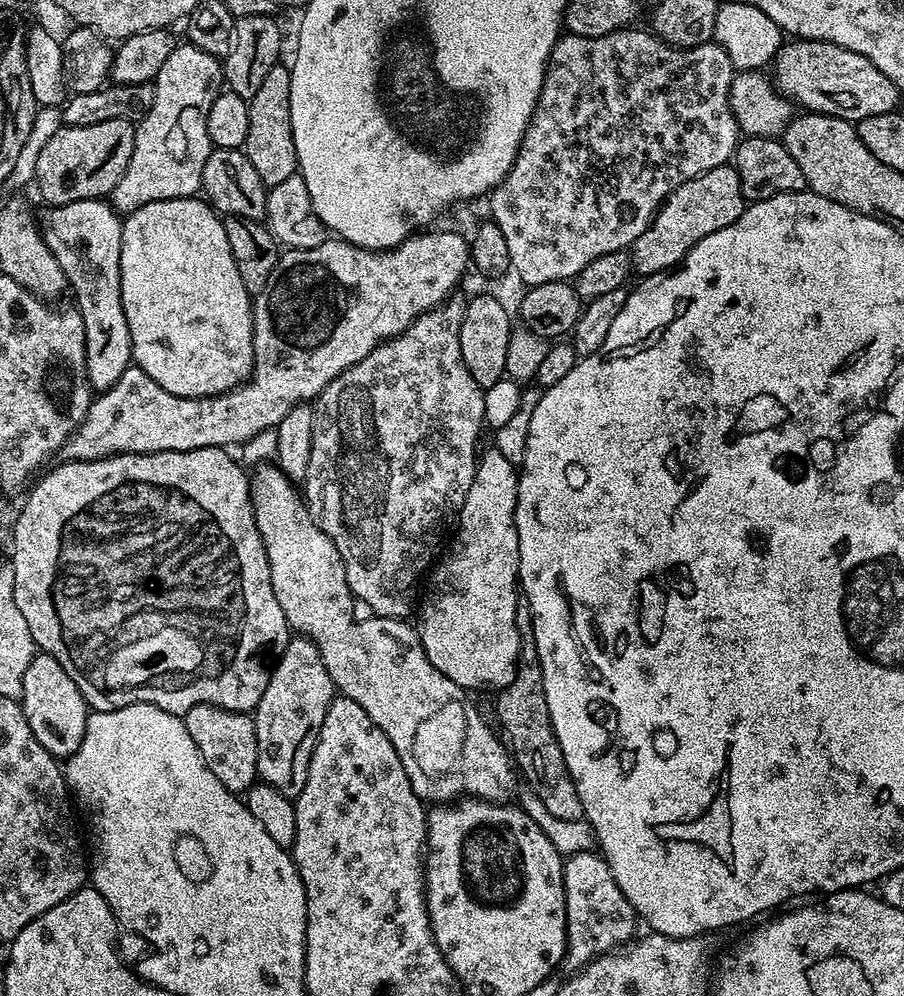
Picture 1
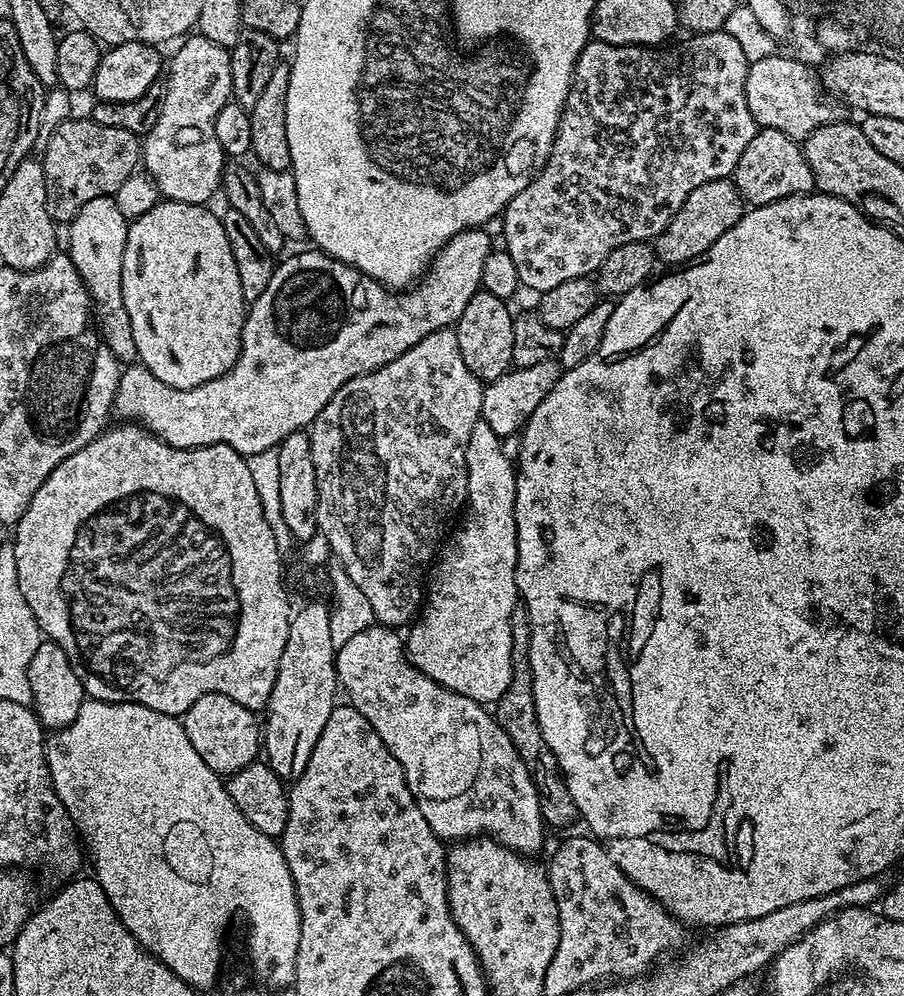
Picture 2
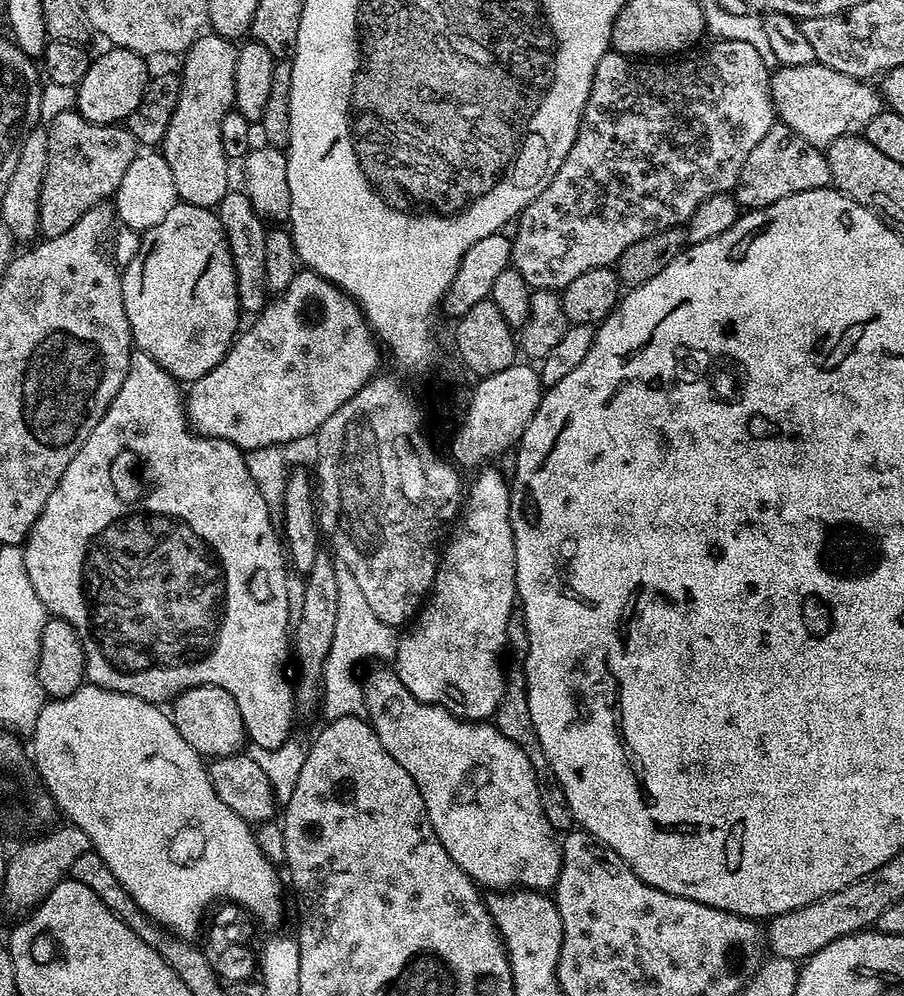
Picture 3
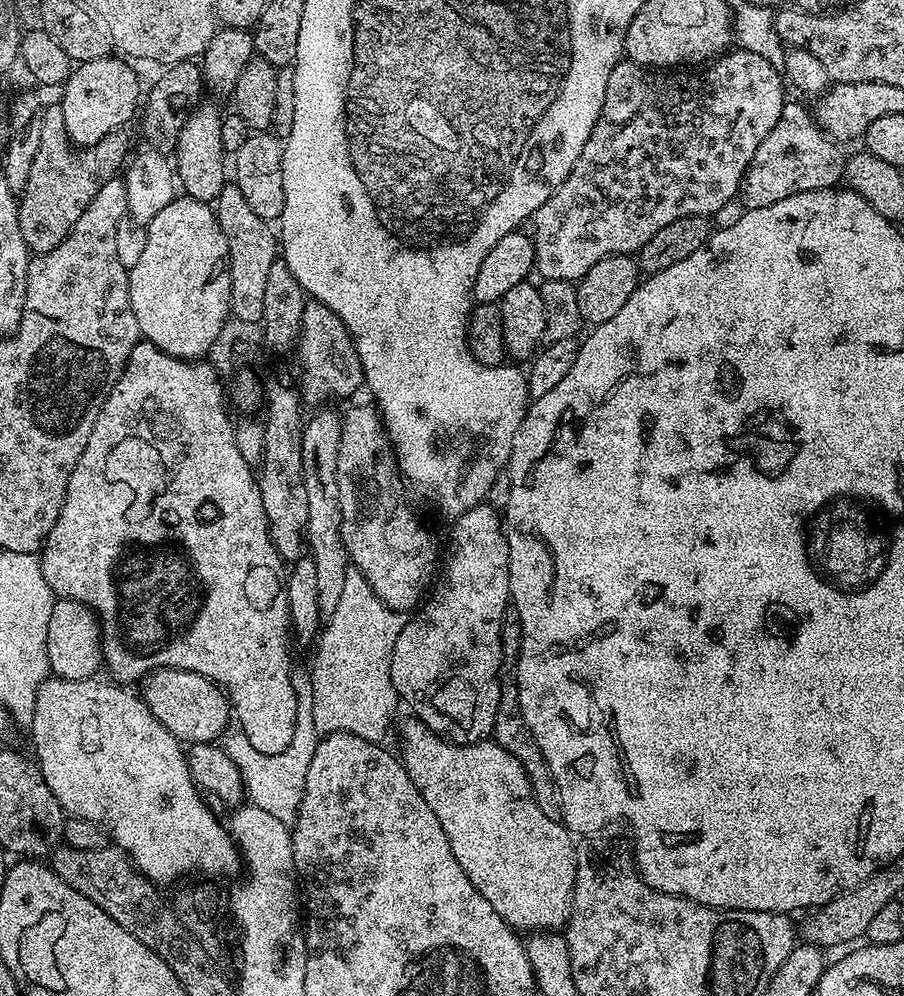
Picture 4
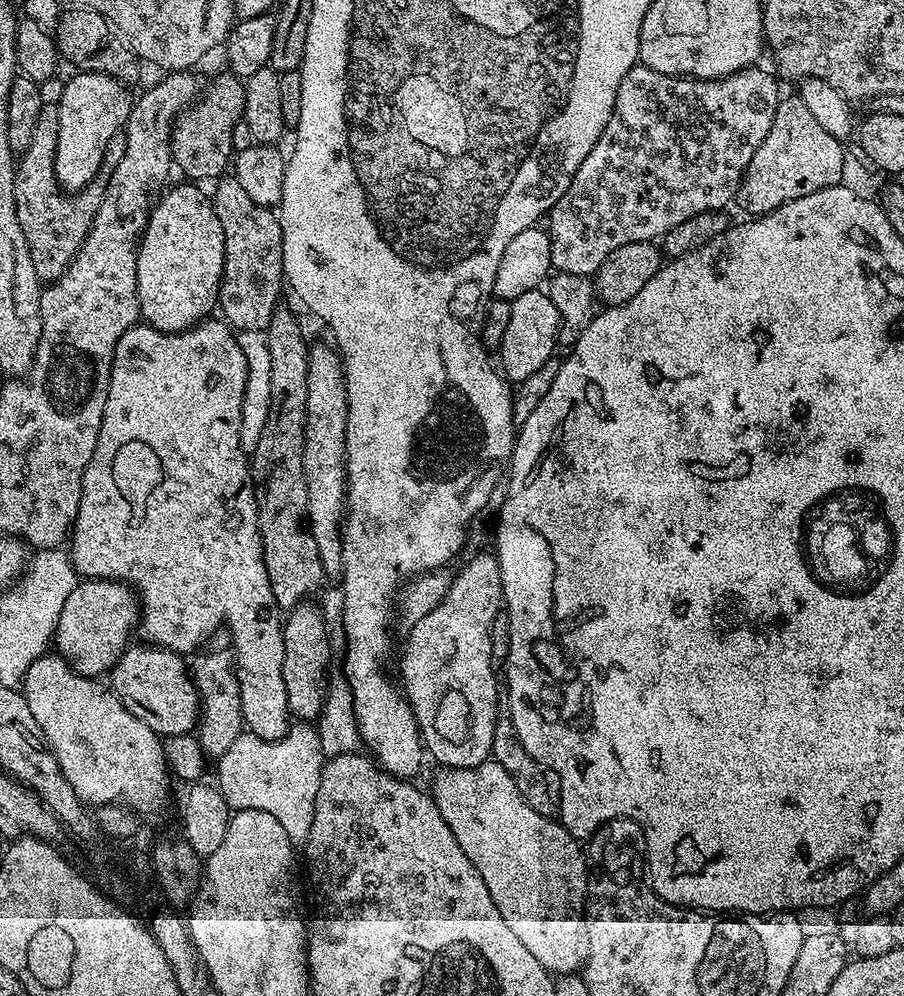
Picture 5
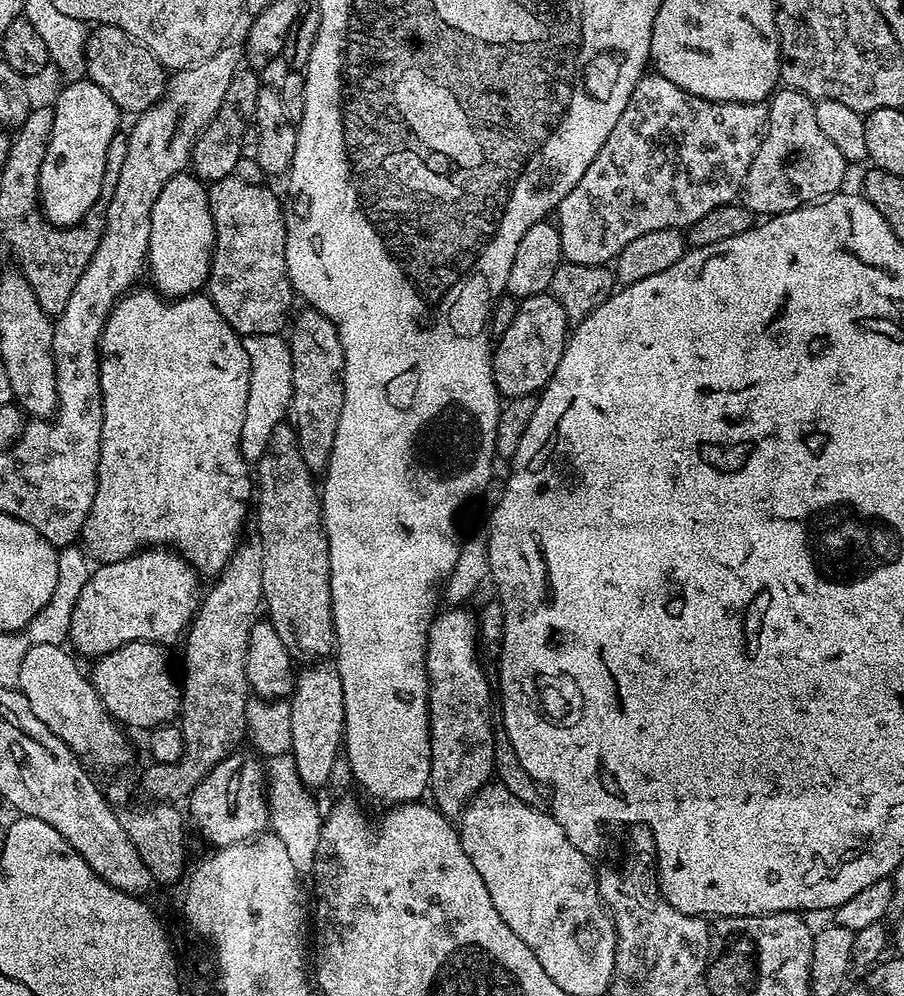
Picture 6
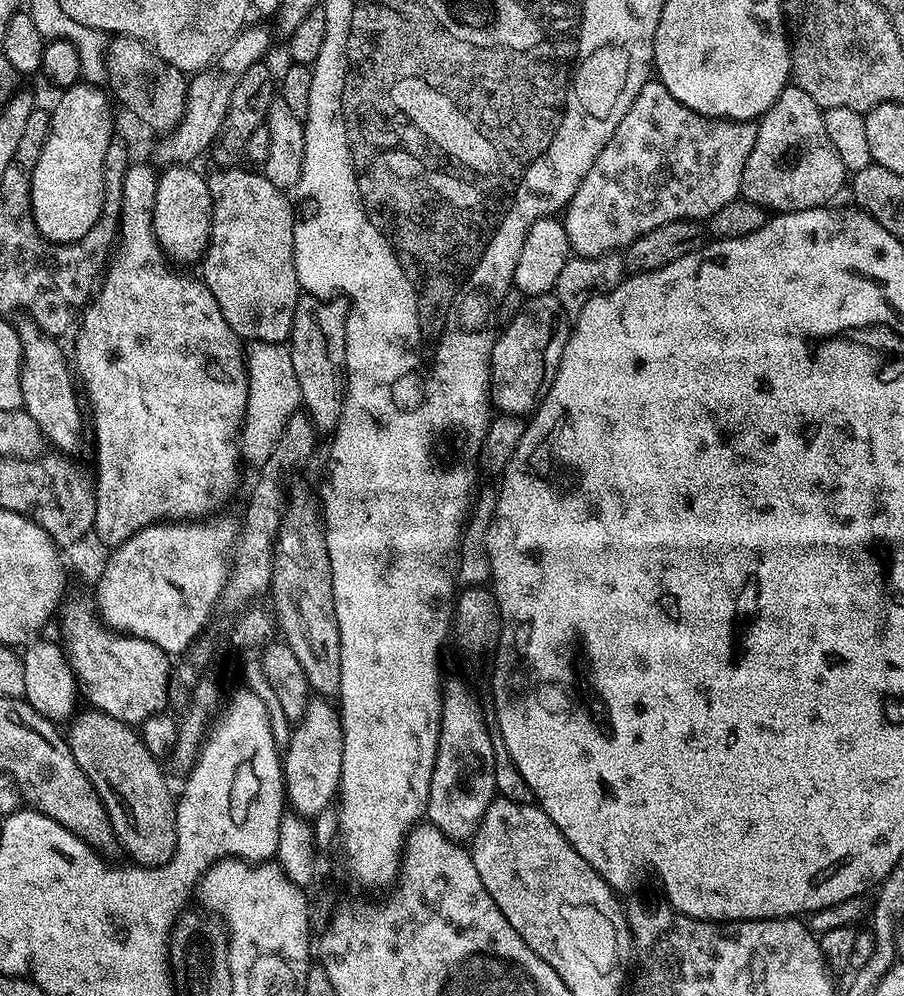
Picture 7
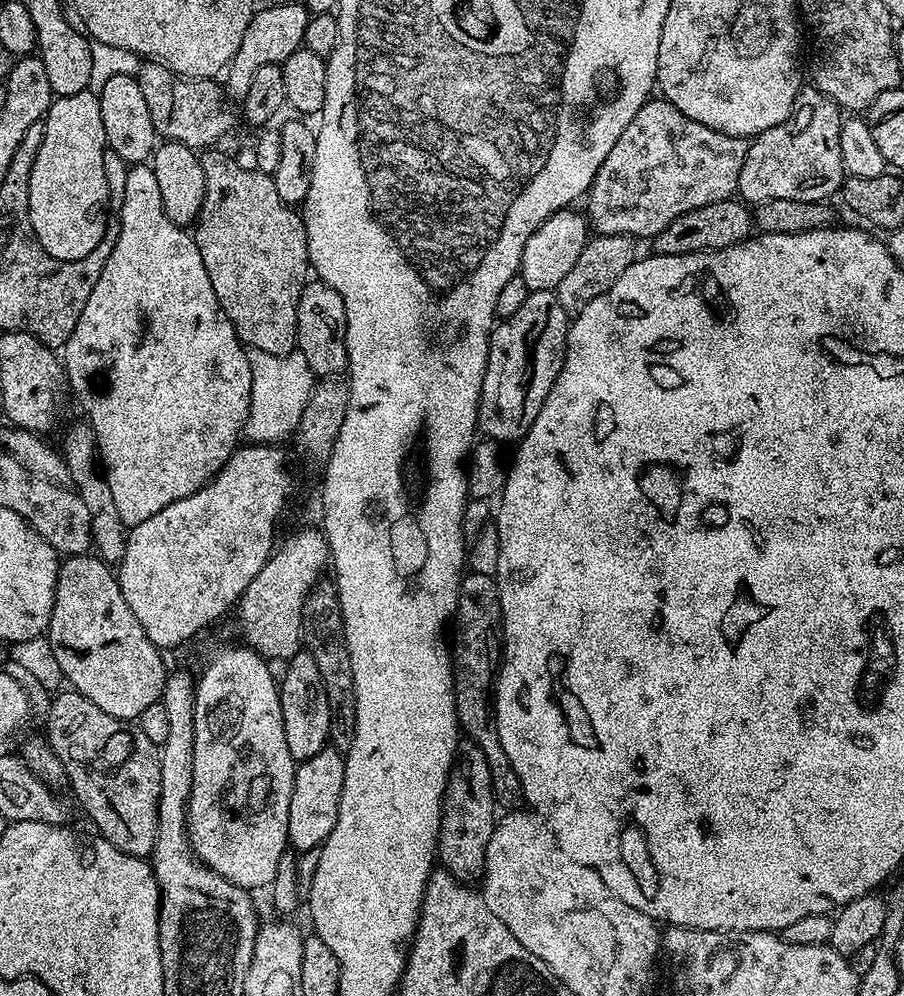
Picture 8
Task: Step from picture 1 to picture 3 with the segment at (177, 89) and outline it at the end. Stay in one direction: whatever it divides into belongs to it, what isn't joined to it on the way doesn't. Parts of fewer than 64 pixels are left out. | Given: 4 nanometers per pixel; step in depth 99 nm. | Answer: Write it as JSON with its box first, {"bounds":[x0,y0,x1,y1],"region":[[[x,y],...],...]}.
{"bounds":[162,34,237,209],"region":[[[201,34],[183,57],[178,102],[162,145],[162,153],[174,176],[176,195],[183,203],[215,209],[230,190],[230,161],[222,150],[222,118],[233,111],[236,103],[236,49],[237,45],[231,40],[215,34]]]}

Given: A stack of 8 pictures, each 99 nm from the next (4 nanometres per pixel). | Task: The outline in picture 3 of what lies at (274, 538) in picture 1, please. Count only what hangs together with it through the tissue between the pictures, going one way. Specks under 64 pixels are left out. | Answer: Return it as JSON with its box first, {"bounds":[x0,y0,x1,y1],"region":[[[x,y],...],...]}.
{"bounds":[362,667,562,890],"region":[[[391,667],[374,669],[368,677],[363,677],[362,685],[364,690],[363,711],[373,730],[378,734],[378,742],[382,742],[382,746],[388,751],[390,758],[394,758],[394,762],[398,762],[398,766],[402,766],[402,770],[406,770],[406,774],[410,774],[410,778],[414,778],[414,782],[422,794],[422,802],[430,826],[434,826],[434,834],[438,834],[438,842],[442,842],[442,846],[446,846],[446,854],[450,854],[450,858],[454,858],[454,862],[458,862],[460,869],[484,890],[555,889],[556,879],[560,877],[560,867],[562,866],[562,854],[560,853],[562,840],[557,829],[552,828],[550,822],[546,822],[546,814],[542,810],[540,801],[540,784],[536,781],[535,770],[530,766],[530,758],[526,758],[524,751],[514,742],[510,742],[510,738],[502,735],[495,723],[466,720],[455,716],[453,712],[447,712],[442,706],[423,704],[421,700],[416,700],[414,694],[410,694],[410,690],[406,690],[406,686],[402,686],[402,682]]]}

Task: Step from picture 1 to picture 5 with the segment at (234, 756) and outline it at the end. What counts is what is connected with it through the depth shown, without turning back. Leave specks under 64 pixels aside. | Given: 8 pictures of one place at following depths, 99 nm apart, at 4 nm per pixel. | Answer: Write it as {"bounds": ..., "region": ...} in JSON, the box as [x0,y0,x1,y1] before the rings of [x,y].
{"bounds":[110,646,201,738],"region":[[[129,646],[120,655],[119,662],[116,663],[110,673],[111,691],[116,693],[122,706],[126,706],[126,710],[130,710],[130,714],[134,714],[134,718],[146,722],[146,726],[150,726],[150,730],[154,730],[161,738],[192,732],[197,727],[197,721],[200,718],[201,698],[195,688],[195,682],[192,680],[192,673],[185,657],[179,652],[171,652],[165,648],[139,647]]]}

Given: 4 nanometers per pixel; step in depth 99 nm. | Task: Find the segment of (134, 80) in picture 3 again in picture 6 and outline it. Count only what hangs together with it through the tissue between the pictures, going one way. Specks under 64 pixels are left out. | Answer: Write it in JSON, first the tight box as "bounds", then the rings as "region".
{"bounds":[40,79,122,228],"region":[[[90,79],[64,84],[61,89],[52,108],[52,133],[40,167],[40,207],[49,224],[74,228],[84,221],[84,215],[100,196],[106,150],[110,150],[110,142],[121,131],[122,113],[114,98]]]}

